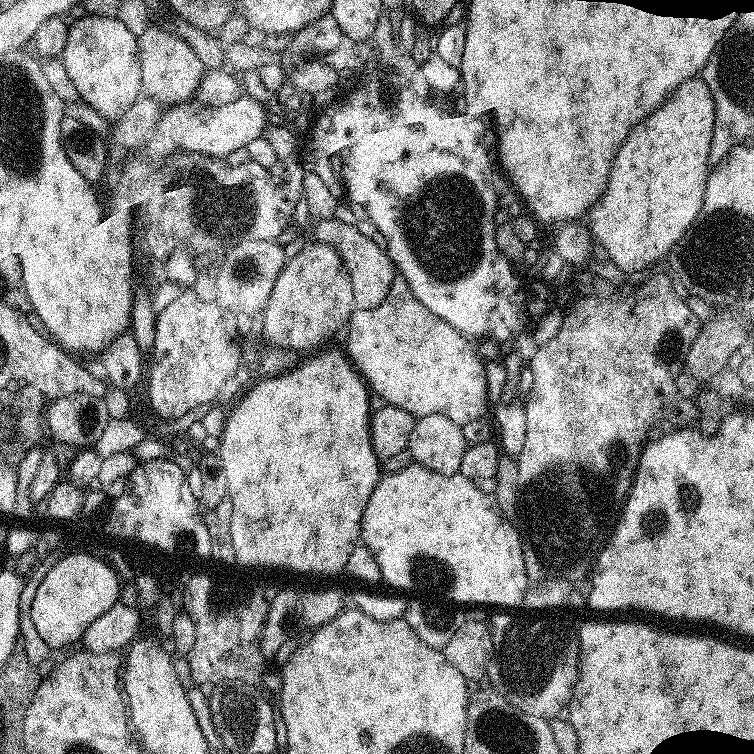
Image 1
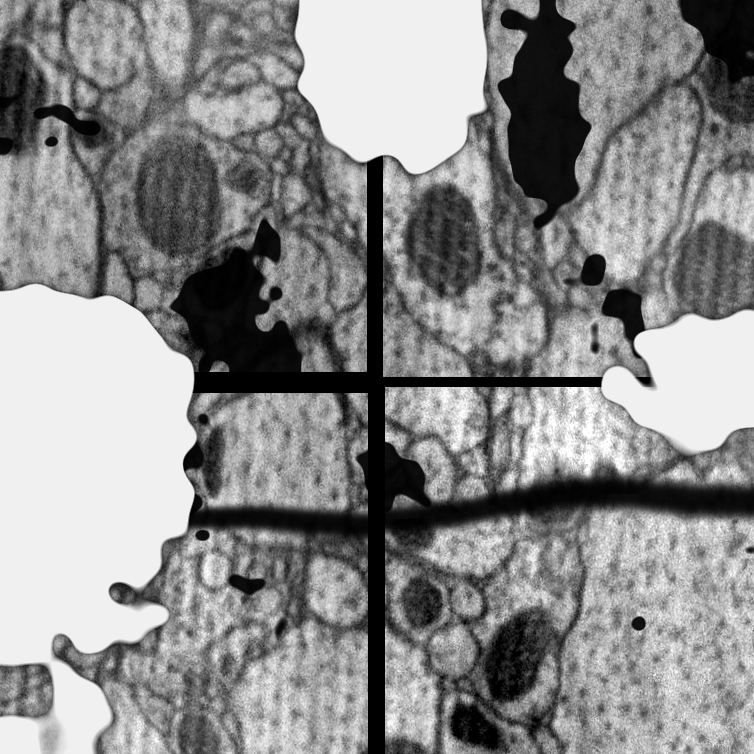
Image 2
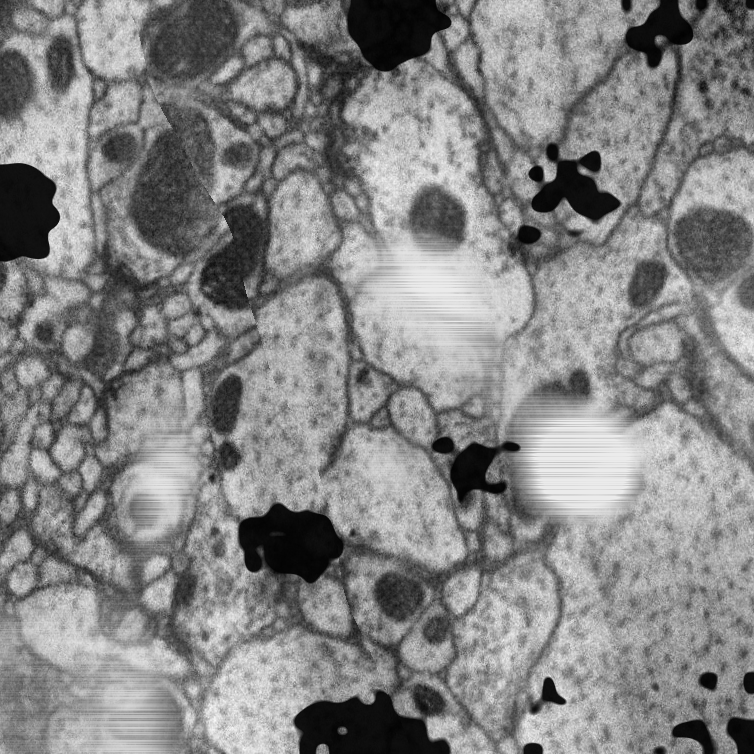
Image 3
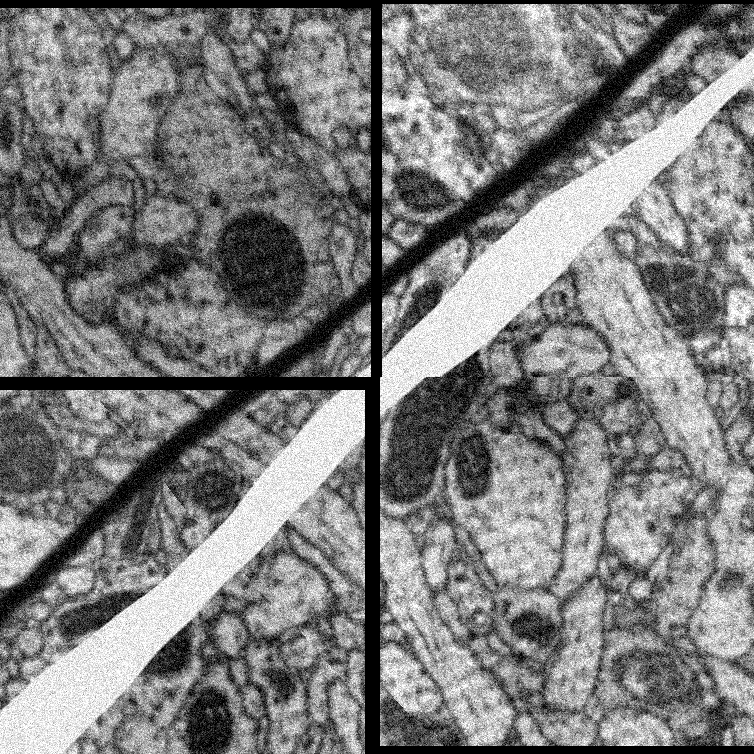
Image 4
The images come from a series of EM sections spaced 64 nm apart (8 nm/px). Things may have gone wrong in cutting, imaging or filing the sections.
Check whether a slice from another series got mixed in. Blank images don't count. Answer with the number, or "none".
4

